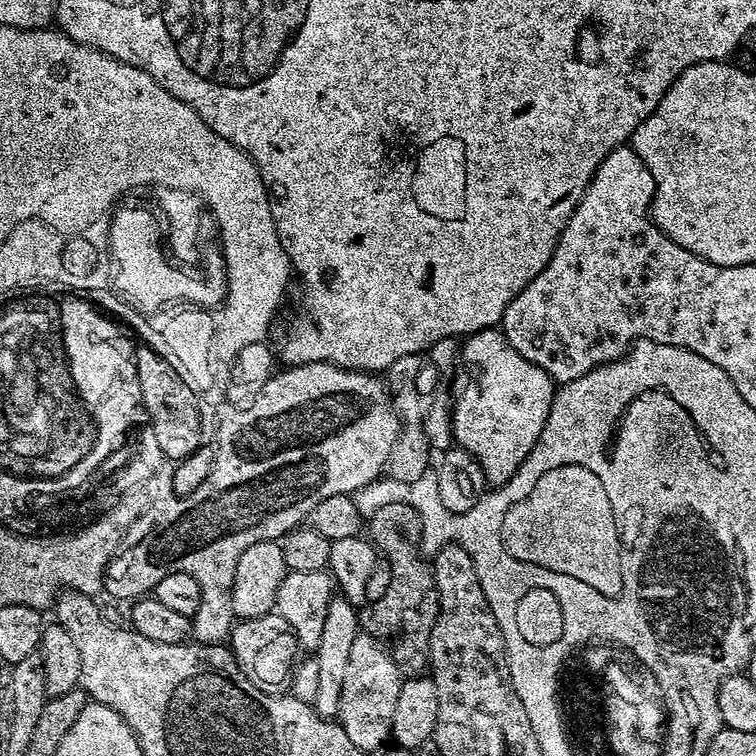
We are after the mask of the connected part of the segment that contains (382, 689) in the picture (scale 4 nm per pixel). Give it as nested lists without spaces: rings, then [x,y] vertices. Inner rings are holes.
[[[361,634],[354,638],[354,646],[350,649],[350,663],[346,669],[346,675],[342,682],[342,702],[338,702],[338,722],[342,730],[354,746],[358,746],[365,754],[383,749],[392,740],[392,723],[394,722],[394,706],[398,706],[398,690],[402,683],[402,677],[398,666],[392,661],[392,653],[386,647],[385,641],[375,640],[367,634]]]

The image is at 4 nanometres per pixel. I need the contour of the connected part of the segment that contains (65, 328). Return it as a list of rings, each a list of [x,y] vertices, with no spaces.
[[[75,294],[65,296],[60,308],[58,304],[59,343],[68,361],[68,373],[72,380],[80,380],[78,388],[84,388],[84,380],[139,380],[137,345],[132,345],[113,317],[87,299]]]

